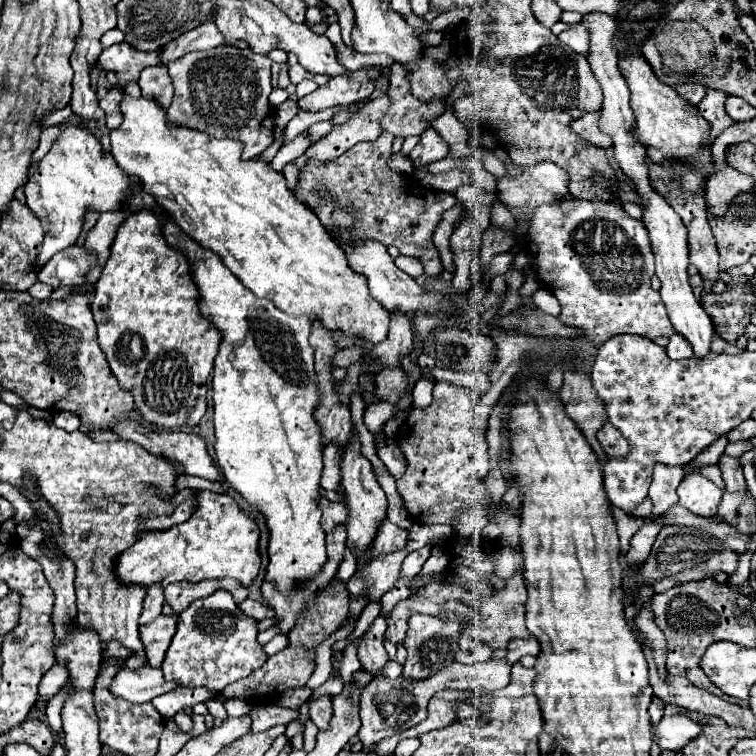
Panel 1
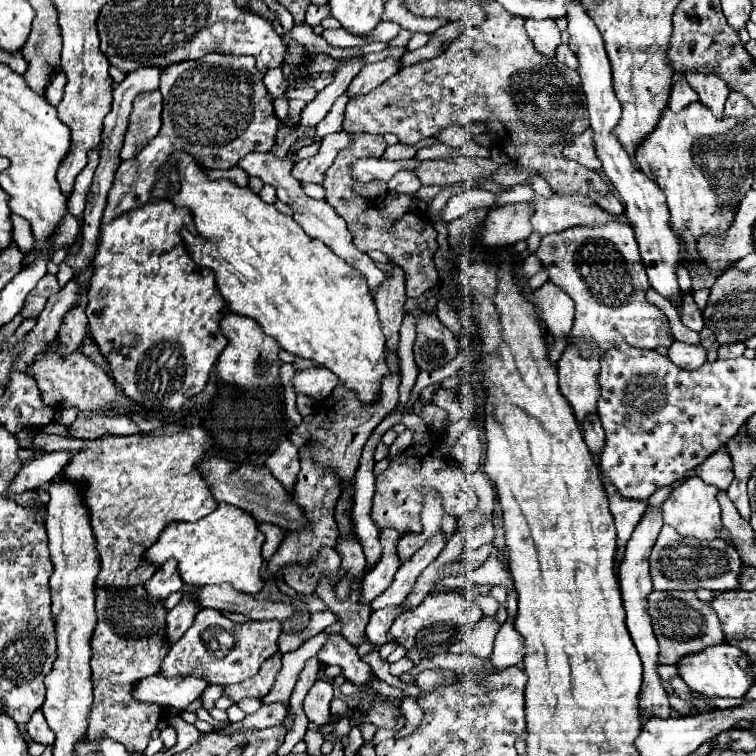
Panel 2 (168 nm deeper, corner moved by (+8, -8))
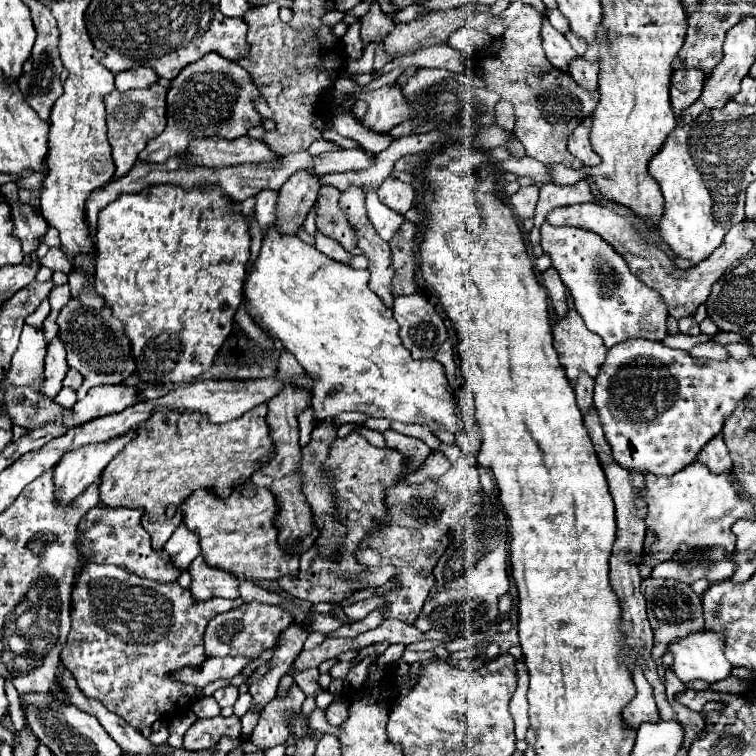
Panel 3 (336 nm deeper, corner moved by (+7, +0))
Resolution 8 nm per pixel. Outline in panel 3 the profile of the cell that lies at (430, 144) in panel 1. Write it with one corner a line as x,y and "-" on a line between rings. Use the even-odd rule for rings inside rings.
386,178
378,190
378,196
380,200
390,206
392,210
400,212
400,214
406,214
412,206
412,200
414,200
414,190
412,186
408,186
406,182
398,180
398,178

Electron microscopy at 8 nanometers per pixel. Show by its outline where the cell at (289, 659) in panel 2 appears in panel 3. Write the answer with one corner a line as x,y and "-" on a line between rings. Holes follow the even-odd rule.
254,710
246,712
246,714
242,716
242,736
252,734
252,730
254,730
254,726
256,726
256,724
258,724
258,714
256,714

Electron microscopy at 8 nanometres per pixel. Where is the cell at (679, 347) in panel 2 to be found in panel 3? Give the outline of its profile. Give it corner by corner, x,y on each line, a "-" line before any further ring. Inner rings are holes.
714,342
698,344
698,346
690,348
688,354
694,356
694,358
712,358
712,360
726,360
726,358
728,358
726,348
720,346
720,344
714,344

